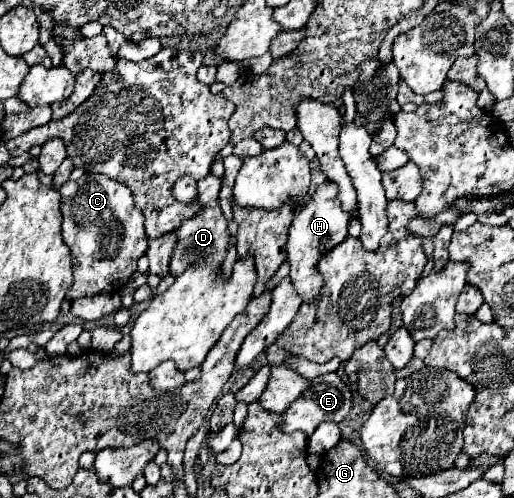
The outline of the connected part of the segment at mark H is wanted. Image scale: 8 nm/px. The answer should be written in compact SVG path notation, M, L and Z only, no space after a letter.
M323 182L315 194L301 206L301 210L295 214L295 220L289 226L289 236L287 236L287 260L291 264L291 280L297 290L297 294L305 302L315 302L317 294L321 292L323 278L317 270L317 262L321 260L323 254L327 254L333 246L339 246L347 236L349 222L355 220L357 214L345 214L341 210L341 202L337 198L337 188L333 182Z

